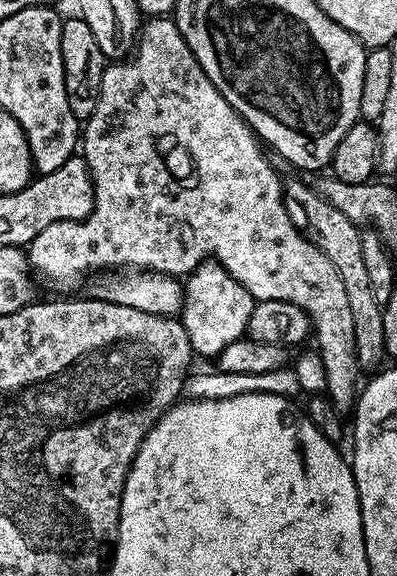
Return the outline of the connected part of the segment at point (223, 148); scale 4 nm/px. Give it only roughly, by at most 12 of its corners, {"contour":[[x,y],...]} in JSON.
{"contour":[[174,19],[108,63],[95,187],[29,264],[183,278],[214,258],[361,369],[337,266]]}

